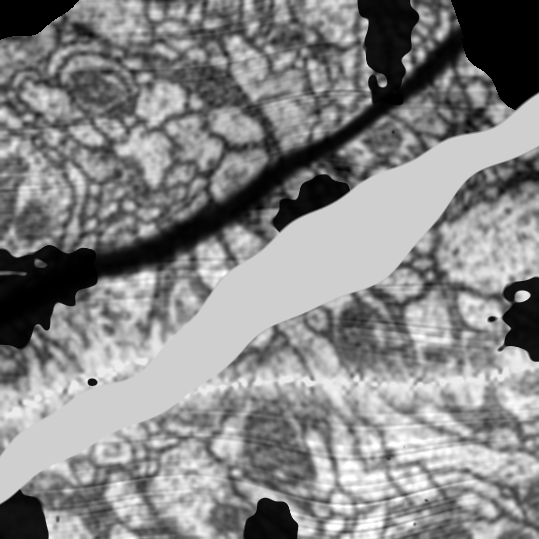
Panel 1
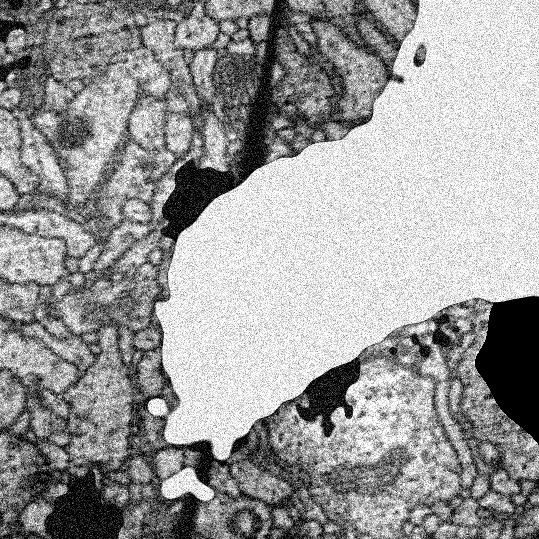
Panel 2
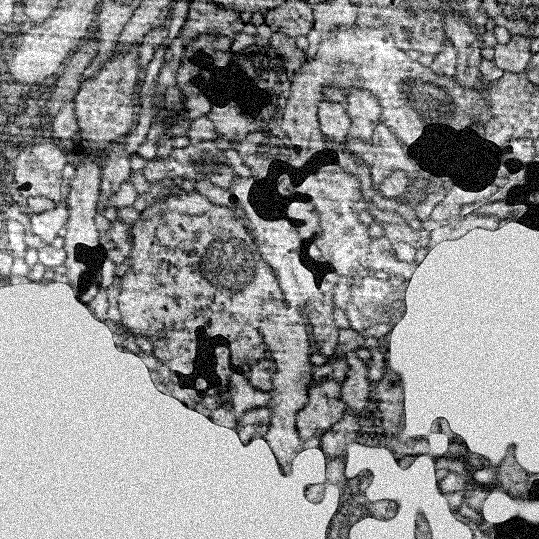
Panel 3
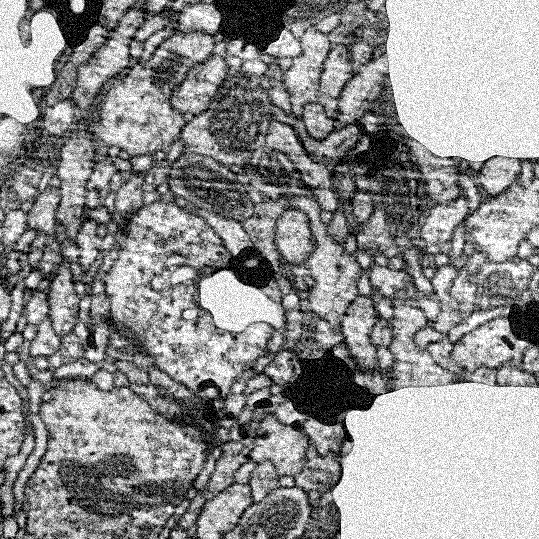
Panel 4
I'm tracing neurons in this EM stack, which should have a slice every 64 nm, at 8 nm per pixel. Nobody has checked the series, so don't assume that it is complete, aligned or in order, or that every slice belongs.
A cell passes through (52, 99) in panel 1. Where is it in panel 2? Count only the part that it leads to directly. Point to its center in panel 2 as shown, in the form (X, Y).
(255, 481)

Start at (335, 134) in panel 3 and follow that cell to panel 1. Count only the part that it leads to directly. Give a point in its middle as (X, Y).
(370, 449)

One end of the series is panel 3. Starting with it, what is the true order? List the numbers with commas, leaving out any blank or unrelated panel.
3, 2, 4, 1

